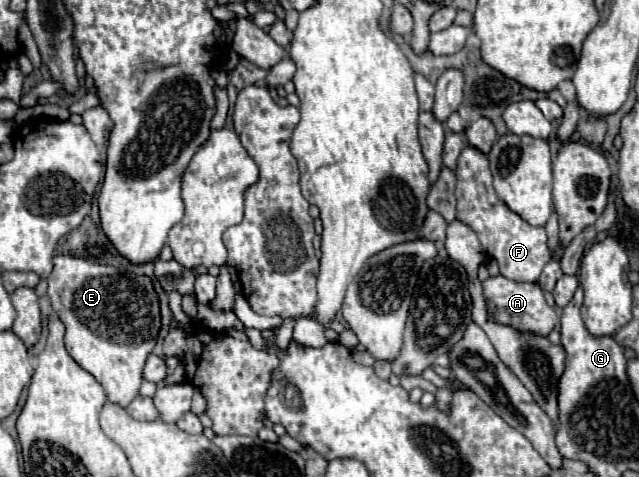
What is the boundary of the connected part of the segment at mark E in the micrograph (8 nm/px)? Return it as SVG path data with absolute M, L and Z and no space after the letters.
M71 255L53 257L53 271L47 277L51 307L65 325L67 353L89 371L113 403L125 407L135 399L143 383L143 365L155 347L161 327L159 299L151 279L127 279L115 267L97 265Z

